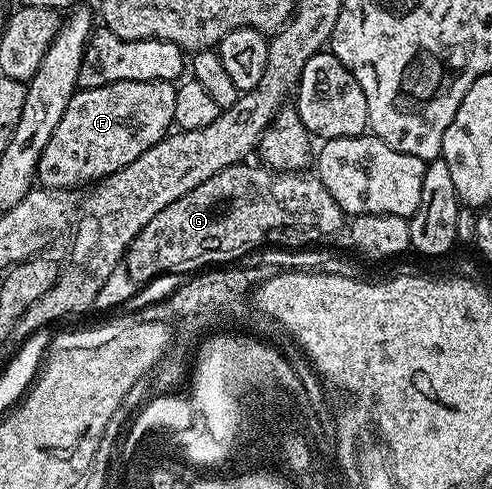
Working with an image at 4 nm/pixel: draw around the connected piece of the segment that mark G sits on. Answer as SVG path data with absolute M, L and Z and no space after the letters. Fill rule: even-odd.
M242 161L233 167L215 173L203 185L191 189L179 201L167 205L133 238L129 248L125 250L123 270L133 279L134 284L141 285L156 275L181 275L184 271L197 273L214 265L229 265L240 255L245 255L252 249L253 243L261 243L272 231L281 231L284 227L294 227L301 235L310 235L313 239L325 239L337 230L344 228L347 216L341 206L327 193L320 179L313 173L300 171L274 171L264 165L248 167L248 162Z

